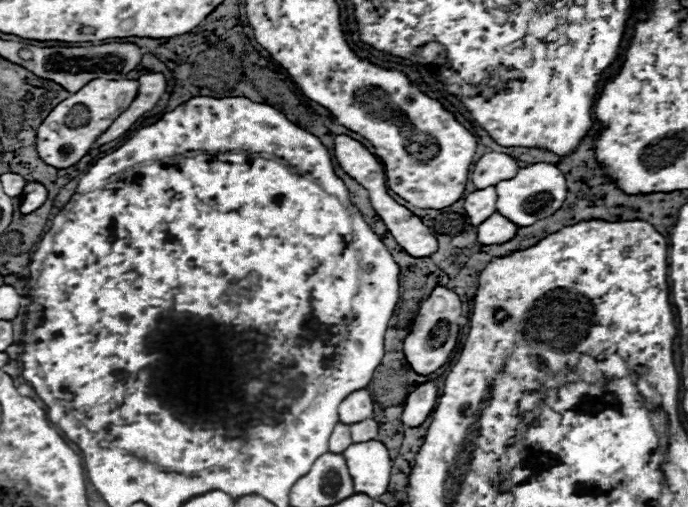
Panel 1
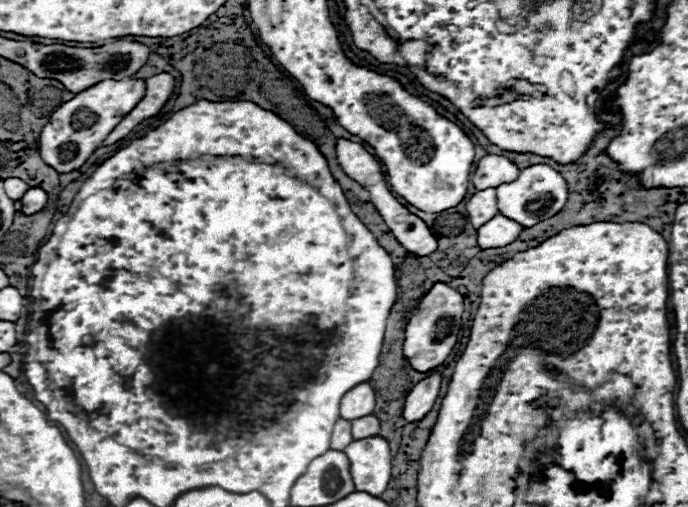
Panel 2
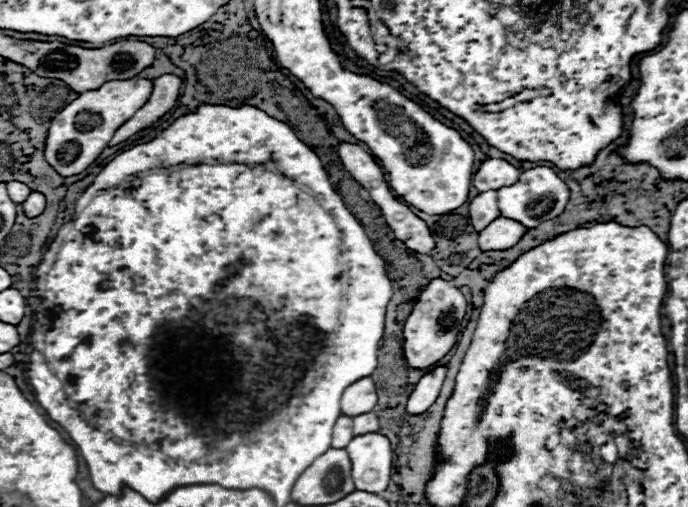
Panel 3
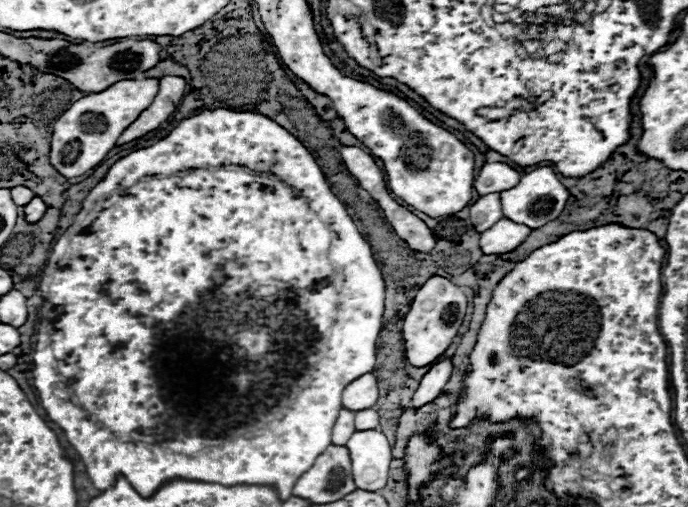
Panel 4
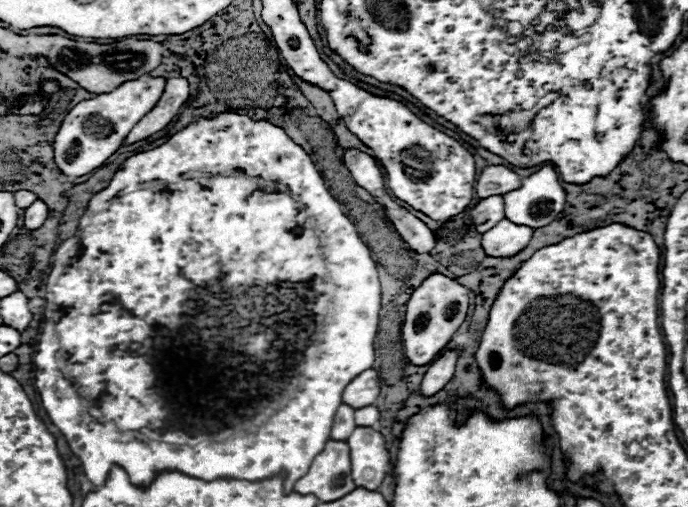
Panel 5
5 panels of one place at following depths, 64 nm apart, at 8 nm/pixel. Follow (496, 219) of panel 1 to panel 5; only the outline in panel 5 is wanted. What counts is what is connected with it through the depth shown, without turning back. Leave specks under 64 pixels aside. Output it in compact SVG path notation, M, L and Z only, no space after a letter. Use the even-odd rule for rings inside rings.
M504 218L482 234L482 248L488 256L514 256L516 252L526 248L532 232L534 230L530 226L518 226Z

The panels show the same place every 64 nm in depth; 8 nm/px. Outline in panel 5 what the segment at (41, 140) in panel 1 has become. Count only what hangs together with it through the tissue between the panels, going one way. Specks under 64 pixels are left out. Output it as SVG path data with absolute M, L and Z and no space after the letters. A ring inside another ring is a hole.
M142 76L138 80L128 80L106 94L96 94L94 98L78 102L62 120L54 138L54 160L60 172L70 178L84 176L100 166L122 146L124 136L134 128L134 124L152 110L164 90L164 78Z

